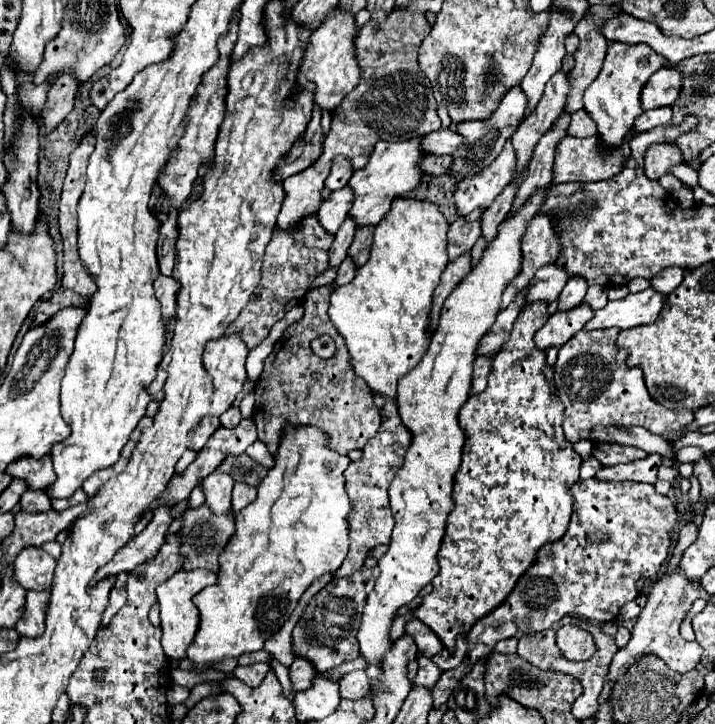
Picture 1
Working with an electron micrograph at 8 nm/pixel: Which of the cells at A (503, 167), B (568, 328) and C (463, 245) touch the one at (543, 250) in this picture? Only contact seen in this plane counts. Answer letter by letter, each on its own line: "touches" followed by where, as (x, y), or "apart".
A: apart
B: apart
C: apart

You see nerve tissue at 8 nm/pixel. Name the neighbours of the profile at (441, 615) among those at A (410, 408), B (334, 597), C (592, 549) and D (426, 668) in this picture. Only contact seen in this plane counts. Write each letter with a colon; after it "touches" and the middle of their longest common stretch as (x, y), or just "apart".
A: touches (452, 487)
B: apart
C: touches (536, 558)
D: apart

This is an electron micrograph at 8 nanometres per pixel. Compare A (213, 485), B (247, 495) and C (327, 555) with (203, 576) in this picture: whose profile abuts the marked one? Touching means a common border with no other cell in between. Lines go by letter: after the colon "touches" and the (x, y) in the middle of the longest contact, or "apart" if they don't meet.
A: apart
B: apart
C: touches (198, 612)

